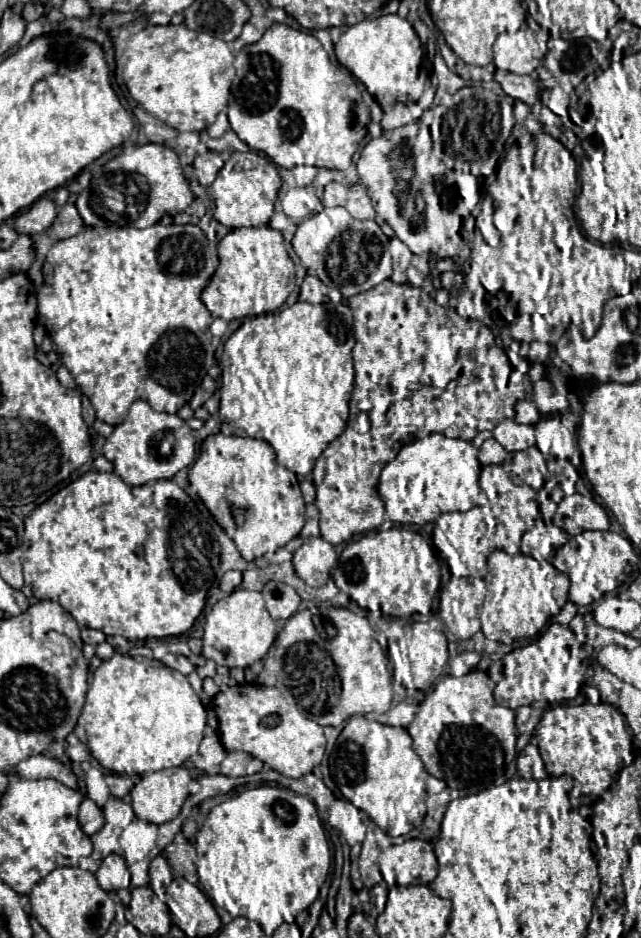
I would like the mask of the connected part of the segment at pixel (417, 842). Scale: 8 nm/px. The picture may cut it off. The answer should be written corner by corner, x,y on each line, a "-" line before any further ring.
408,839
392,845
378,857
380,873
388,887
430,883
436,877
436,857
432,845
422,839

